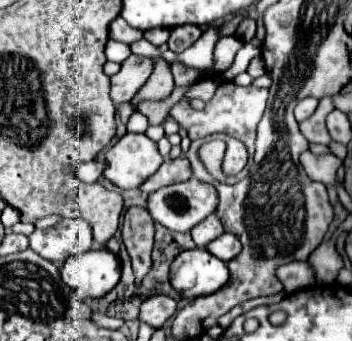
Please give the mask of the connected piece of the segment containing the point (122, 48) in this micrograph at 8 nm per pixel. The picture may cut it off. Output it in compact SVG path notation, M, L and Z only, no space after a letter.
M110 39L106 43L106 57L108 57L108 61L122 63L122 61L126 61L130 57L130 47L124 45L124 43L118 43L114 39Z

